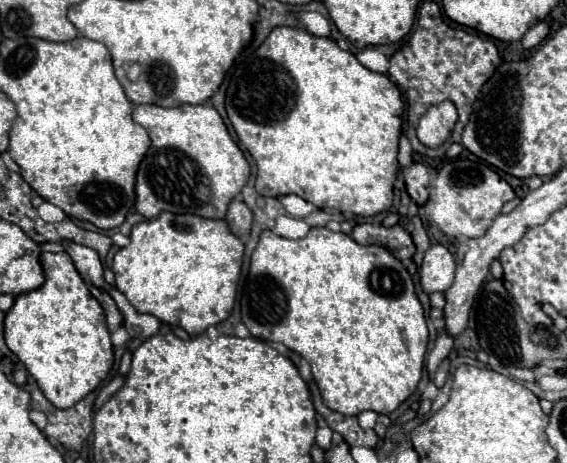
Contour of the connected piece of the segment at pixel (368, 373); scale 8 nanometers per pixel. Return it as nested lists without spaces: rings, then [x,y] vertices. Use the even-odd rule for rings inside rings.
[[[311,228],[301,240],[287,240],[265,230],[251,254],[249,278],[241,294],[241,320],[255,338],[281,342],[310,364],[325,404],[345,416],[363,410],[391,414],[415,390],[427,352],[427,322],[405,266],[377,244],[357,244],[343,232]]]

